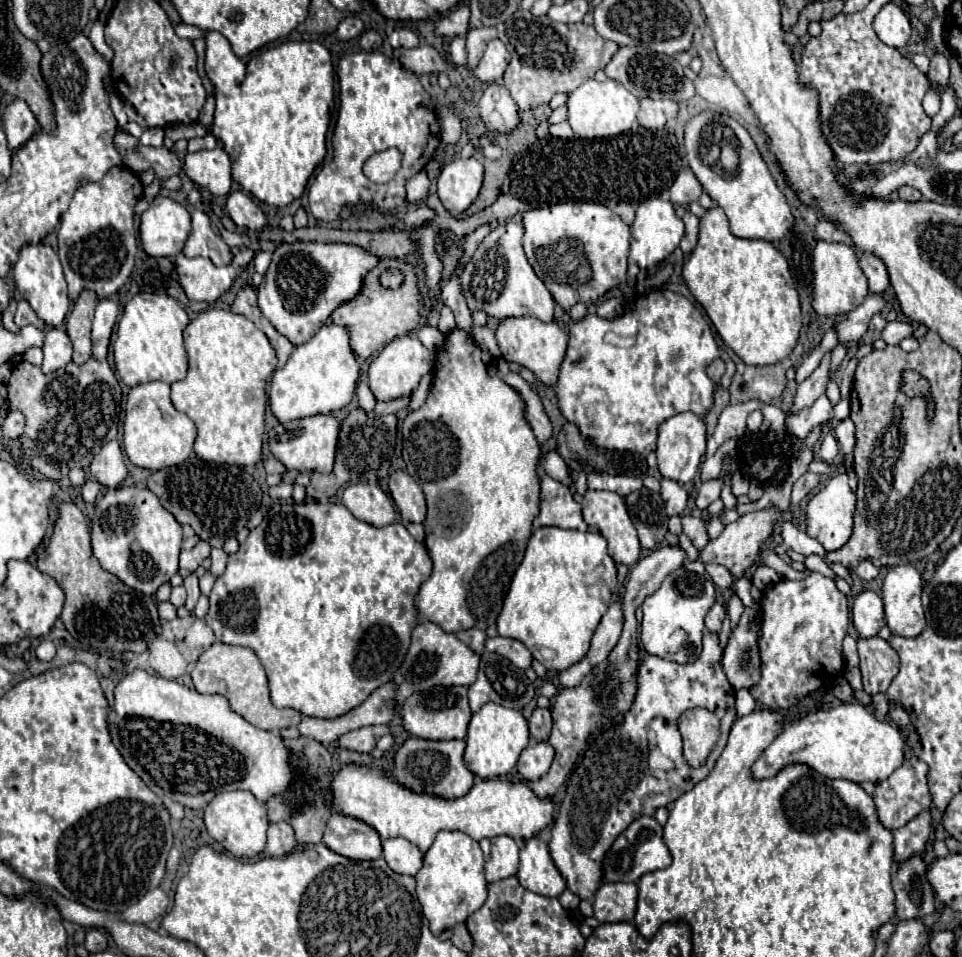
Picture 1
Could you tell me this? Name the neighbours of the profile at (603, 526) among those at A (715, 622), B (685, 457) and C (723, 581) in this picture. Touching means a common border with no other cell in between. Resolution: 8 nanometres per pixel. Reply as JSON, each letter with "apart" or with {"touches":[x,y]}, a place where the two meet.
{"A":"apart","B":"apart","C":"apart"}

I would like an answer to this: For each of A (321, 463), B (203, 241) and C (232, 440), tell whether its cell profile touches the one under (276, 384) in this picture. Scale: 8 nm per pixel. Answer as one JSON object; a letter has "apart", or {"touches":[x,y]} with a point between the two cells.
{"A":{"touches":[307,416]},"B":"apart","C":{"touches":[267,385]}}

